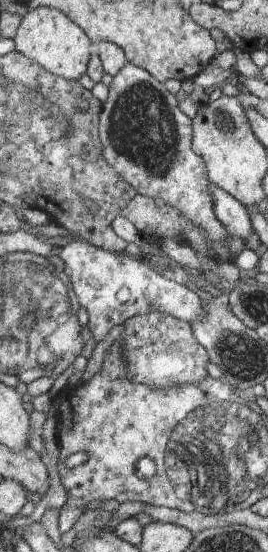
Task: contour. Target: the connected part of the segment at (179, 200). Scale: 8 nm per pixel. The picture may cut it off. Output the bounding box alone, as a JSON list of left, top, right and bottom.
[101,62,230,263]

